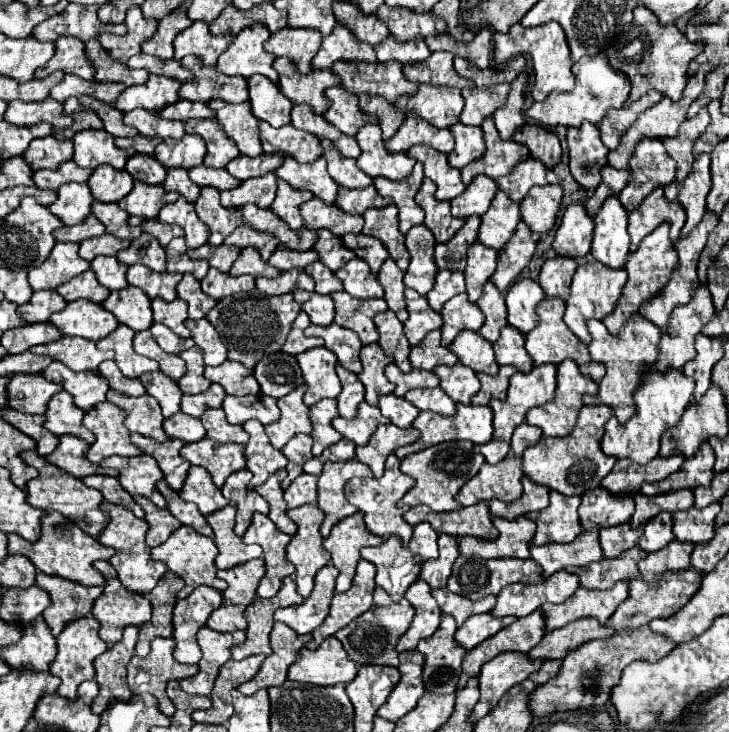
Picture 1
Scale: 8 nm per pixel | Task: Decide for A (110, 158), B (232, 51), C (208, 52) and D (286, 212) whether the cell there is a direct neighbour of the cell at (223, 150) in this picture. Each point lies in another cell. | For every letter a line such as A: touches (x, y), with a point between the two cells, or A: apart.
A: apart
B: apart
C: apart
D: apart

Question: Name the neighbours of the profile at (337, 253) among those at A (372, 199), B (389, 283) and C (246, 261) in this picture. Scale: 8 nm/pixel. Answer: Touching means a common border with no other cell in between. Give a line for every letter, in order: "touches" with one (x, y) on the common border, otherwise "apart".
A: apart
B: apart
C: apart

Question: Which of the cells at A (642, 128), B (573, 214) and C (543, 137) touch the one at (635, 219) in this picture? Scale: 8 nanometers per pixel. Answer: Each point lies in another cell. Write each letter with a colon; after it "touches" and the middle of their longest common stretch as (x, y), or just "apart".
A: apart
B: apart
C: apart

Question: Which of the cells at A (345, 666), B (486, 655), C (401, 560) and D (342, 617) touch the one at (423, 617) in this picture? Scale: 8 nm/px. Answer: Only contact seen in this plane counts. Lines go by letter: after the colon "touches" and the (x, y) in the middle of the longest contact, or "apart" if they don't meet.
A: apart
B: apart
C: touches (409, 586)
D: apart

